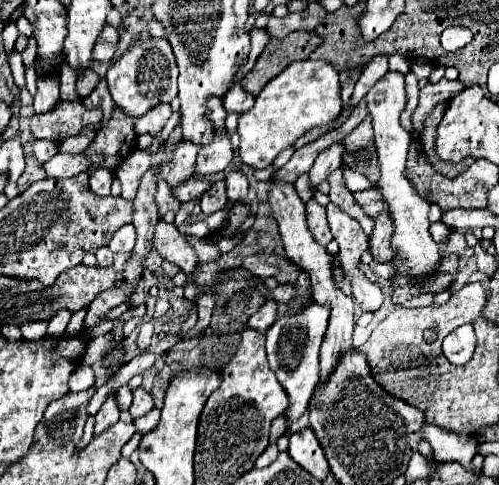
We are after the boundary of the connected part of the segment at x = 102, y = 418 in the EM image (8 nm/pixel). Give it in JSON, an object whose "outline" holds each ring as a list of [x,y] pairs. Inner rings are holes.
{"outline":[[[111,393],[111,395],[105,399],[105,403],[103,403],[103,407],[99,409],[99,413],[95,415],[95,419],[97,419],[97,423],[95,423],[95,433],[101,433],[105,427],[109,427],[109,425],[113,425],[113,423],[119,421],[119,407],[117,407],[117,399],[115,399],[115,397],[117,397],[117,395]]]}

